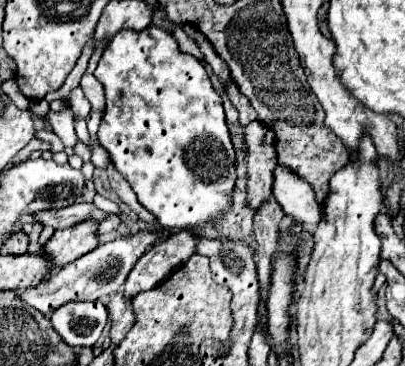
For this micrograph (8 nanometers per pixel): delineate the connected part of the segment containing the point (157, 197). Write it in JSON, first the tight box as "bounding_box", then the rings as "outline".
{"bounding_box":[93,25,237,231],"outline":[[[149,25],[143,31],[117,33],[105,47],[93,75],[103,83],[107,99],[97,139],[107,149],[115,169],[135,191],[139,203],[157,217],[159,225],[179,231],[197,229],[229,213],[237,181],[235,149],[221,97],[213,89],[203,63],[179,51],[179,43],[171,33]]]}

